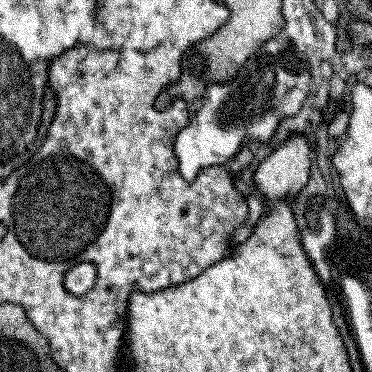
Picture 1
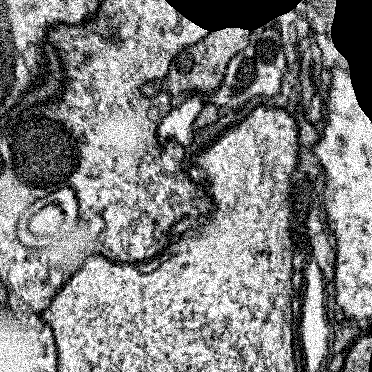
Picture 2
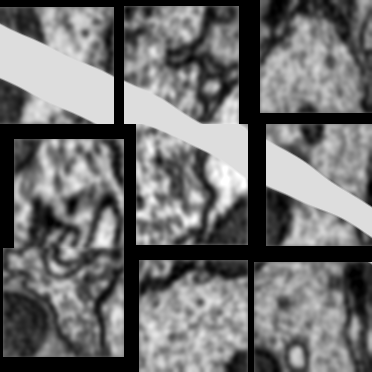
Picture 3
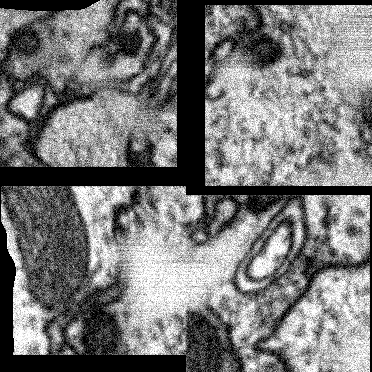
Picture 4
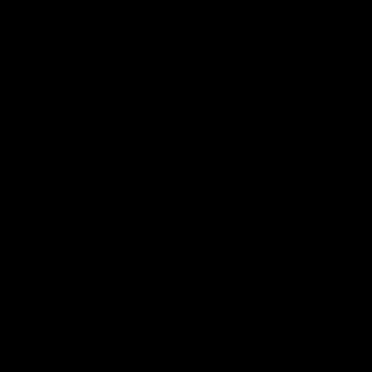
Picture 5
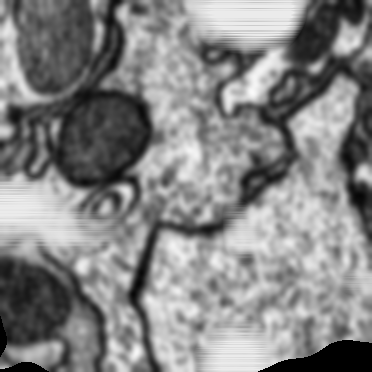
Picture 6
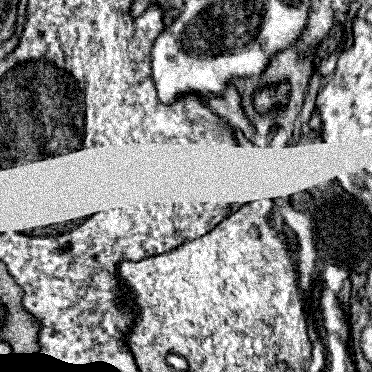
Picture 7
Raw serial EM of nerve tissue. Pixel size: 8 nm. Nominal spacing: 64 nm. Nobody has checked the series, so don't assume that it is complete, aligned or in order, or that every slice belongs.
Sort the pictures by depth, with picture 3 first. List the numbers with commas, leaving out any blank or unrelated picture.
3, 4, 2, 6, 1, 7

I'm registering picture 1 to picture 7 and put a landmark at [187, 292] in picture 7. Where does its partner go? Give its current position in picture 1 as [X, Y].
[212, 322]

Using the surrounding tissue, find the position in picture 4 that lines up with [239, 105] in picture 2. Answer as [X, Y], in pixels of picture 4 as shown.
[91, 92]

